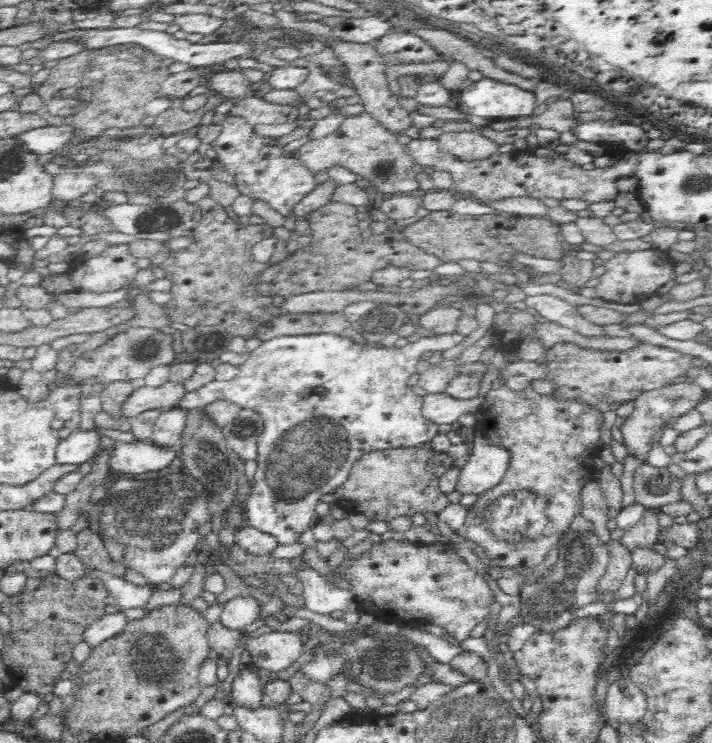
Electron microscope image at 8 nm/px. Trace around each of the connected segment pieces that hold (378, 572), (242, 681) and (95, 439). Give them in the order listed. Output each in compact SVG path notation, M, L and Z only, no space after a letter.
M392 538L389 541L373 544L368 552L362 554L361 563L354 559L352 566L345 569L345 579L352 584L351 590L357 600L374 602L376 612L392 610L392 616L396 616L396 620L420 620L438 624L443 626L450 636L462 641L470 636L470 632L476 624L480 624L488 618L490 608L494 604L494 593L484 577L458 556L454 550L451 550L452 548L452 544L447 543L437 542L427 545L424 540L415 544L406 538L402 541Z
M244 669L234 677L231 689L231 702L236 702L252 711L258 711L262 706L263 689L259 677Z
M95 430L92 432L74 432L66 440L62 441L55 448L55 464L79 466L85 460L91 459L99 447L100 433Z

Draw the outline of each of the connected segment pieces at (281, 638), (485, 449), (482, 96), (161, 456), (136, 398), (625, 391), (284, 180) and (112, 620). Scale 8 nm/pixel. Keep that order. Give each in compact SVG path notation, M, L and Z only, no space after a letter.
M272 630L249 638L245 642L245 649L250 654L251 662L258 668L268 672L293 669L298 665L298 658L302 656L304 643L300 633L286 630Z
M484 434L470 435L472 454L463 465L456 490L462 494L482 494L502 482L510 468L512 453L508 447L492 443Z
M480 80L462 88L457 106L464 114L474 114L491 120L526 118L540 111L536 108L534 91L498 80Z
M152 440L120 442L114 448L110 466L111 470L118 474L134 477L144 476L169 468L174 460L178 460L180 454L179 445L164 446Z
M168 382L160 388L151 388L147 385L137 389L126 403L124 415L128 417L138 416L147 410L161 410L178 406L186 395L185 386Z
M558 343L547 350L546 358L549 373L546 380L555 383L558 388L554 391L559 398L578 398L590 403L602 412L615 410L623 403L636 400L640 394L648 390L654 390L662 386L670 385L670 382L681 375L686 374L688 368L692 366L692 355L680 353L671 348L662 348L643 343L637 348L624 351L593 351L581 347L574 343Z
M231 115L222 121L221 127L222 132L212 146L218 152L218 159L226 163L230 174L236 178L236 186L241 194L266 201L269 210L285 219L292 207L316 188L314 175L299 160L292 157L291 153L282 151L282 147L275 146L276 139L254 134L253 125L245 118Z
M122 611L106 614L82 631L82 642L92 650L91 652L94 652L100 644L106 644L115 634L122 632L126 625L127 620Z

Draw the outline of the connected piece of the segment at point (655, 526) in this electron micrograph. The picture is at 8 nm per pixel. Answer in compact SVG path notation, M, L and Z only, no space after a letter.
M646 507L640 520L630 527L622 538L628 550L635 546L650 548L657 543L661 532L659 527L661 507Z

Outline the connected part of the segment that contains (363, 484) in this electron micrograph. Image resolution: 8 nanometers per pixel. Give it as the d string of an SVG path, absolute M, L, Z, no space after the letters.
M432 441L410 448L386 449L365 454L354 464L350 478L338 487L332 495L335 503L348 510L357 510L364 514L368 521L382 521L390 523L398 516L414 518L416 512L420 514L440 514L449 504L448 493L441 487L443 474L454 466L456 459L446 451L437 451L432 446Z

